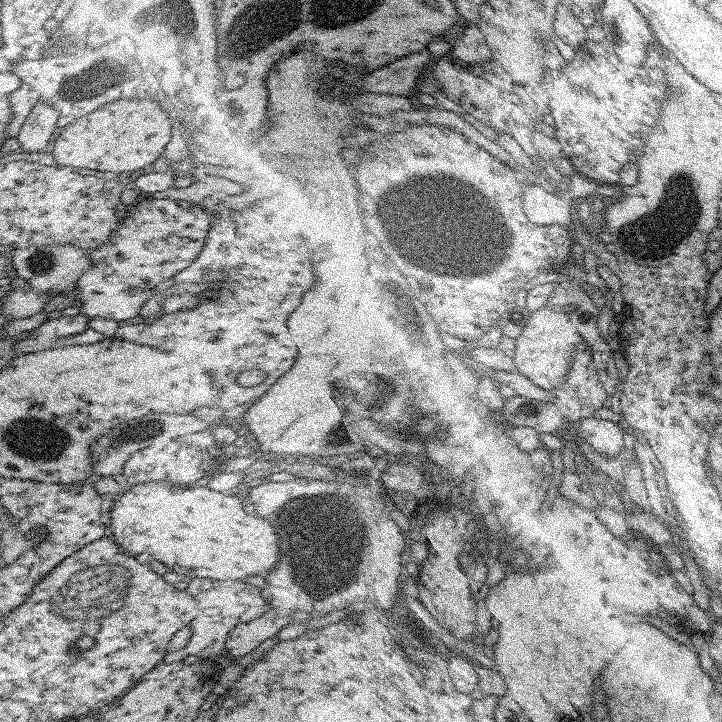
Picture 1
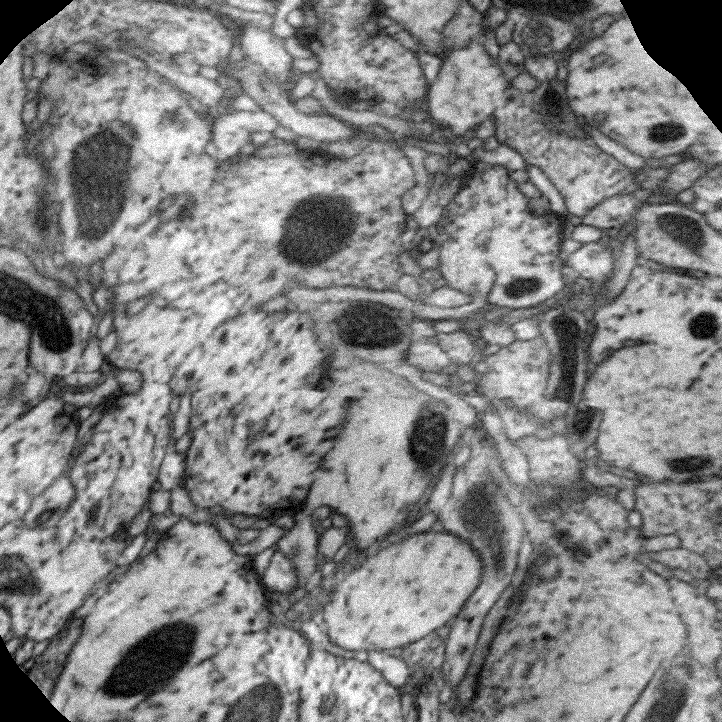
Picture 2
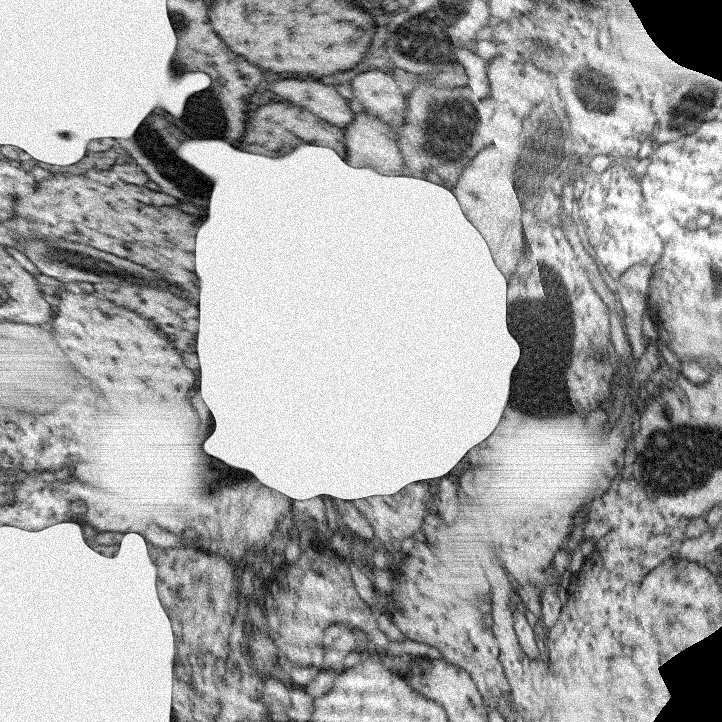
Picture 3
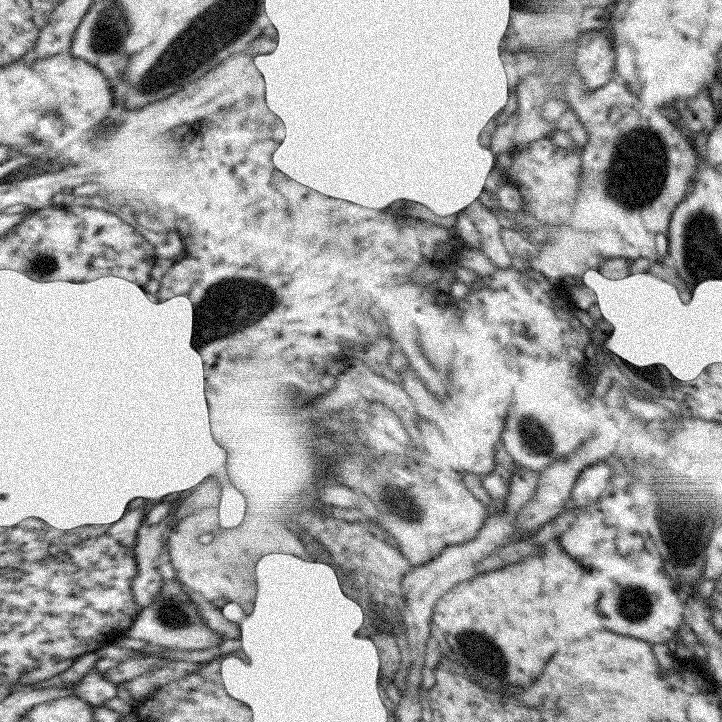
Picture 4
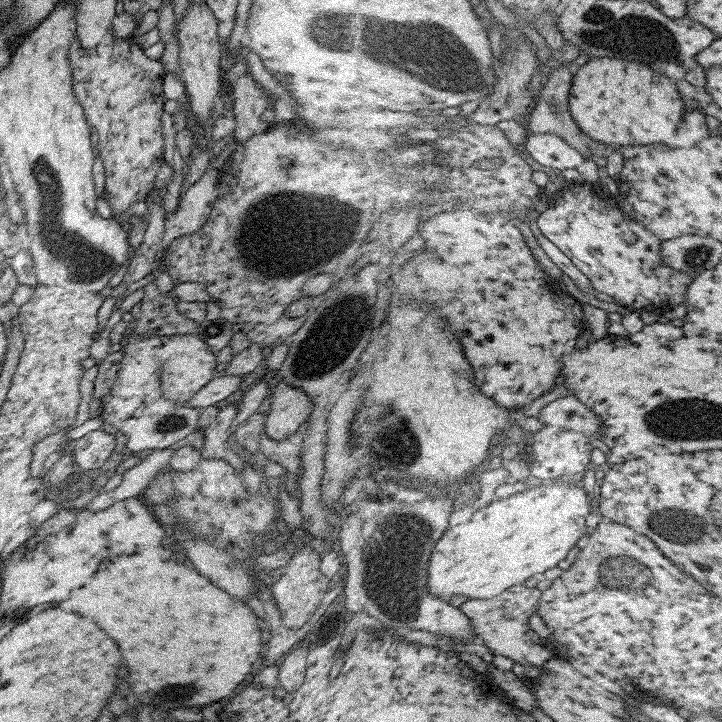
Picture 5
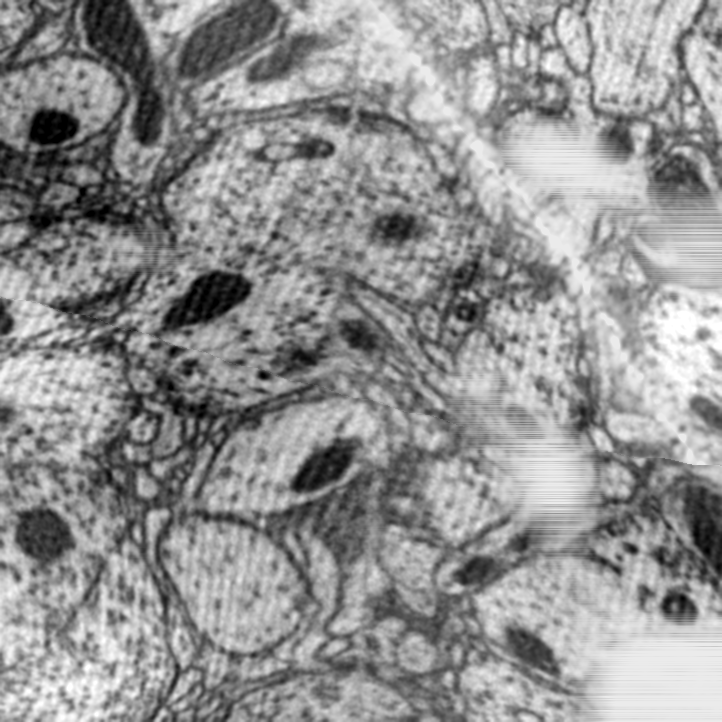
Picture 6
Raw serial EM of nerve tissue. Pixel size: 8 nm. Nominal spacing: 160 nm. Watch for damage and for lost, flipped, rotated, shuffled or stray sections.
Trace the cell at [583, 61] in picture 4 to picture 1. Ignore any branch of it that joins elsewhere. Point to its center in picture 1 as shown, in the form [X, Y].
[628, 32]

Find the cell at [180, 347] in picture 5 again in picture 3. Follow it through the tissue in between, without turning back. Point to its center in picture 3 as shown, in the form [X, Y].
[529, 529]

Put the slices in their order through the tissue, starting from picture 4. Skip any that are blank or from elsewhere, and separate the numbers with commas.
4, 6, 2, 5, 1, 3

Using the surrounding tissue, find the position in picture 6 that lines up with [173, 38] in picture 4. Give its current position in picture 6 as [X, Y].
[184, 42]

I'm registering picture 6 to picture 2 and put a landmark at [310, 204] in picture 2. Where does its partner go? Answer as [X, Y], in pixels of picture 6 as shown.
[424, 210]

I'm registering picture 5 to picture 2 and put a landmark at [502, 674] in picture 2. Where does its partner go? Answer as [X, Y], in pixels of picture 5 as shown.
[450, 681]

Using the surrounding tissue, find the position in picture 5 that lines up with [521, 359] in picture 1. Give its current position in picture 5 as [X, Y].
[189, 377]

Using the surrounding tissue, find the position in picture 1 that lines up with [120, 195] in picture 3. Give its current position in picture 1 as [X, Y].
[72, 351]

